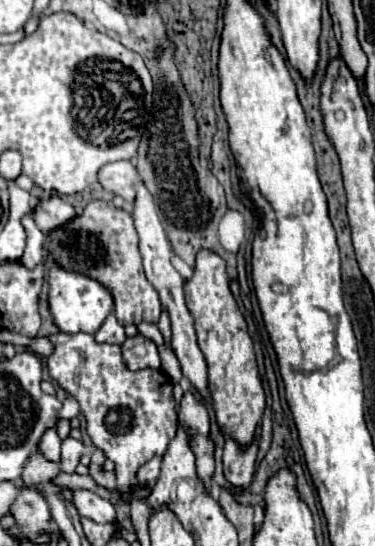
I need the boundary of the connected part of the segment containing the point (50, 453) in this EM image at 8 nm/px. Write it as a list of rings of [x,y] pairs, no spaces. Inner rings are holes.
[[[44,434],[38,448],[46,460],[50,460],[50,462],[60,460],[60,438],[56,434]]]

